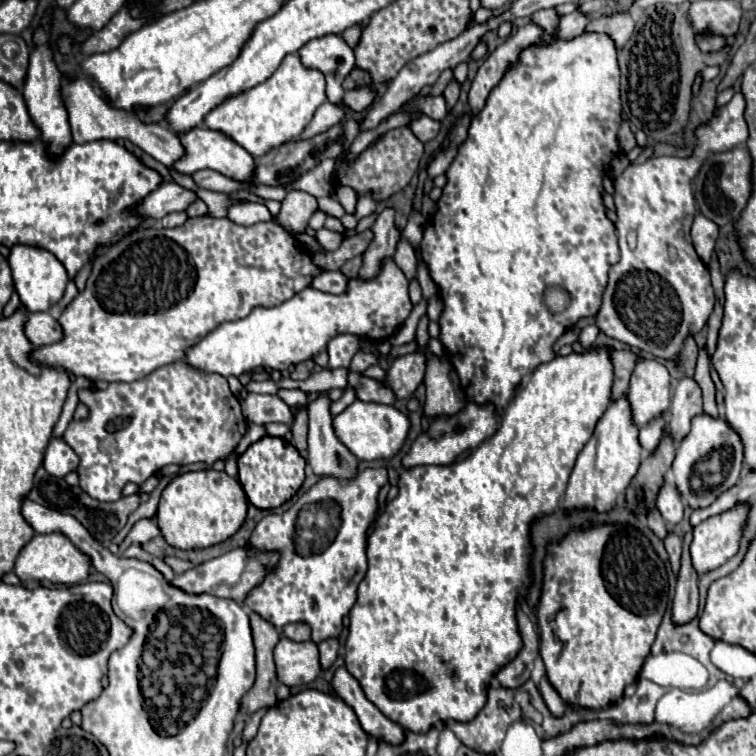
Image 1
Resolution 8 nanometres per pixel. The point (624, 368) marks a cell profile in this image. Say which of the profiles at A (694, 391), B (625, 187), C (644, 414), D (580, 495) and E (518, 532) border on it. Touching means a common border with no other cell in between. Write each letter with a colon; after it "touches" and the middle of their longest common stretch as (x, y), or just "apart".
A: apart
B: touches (636, 350)
C: touches (633, 372)
D: touches (618, 396)
E: touches (613, 375)

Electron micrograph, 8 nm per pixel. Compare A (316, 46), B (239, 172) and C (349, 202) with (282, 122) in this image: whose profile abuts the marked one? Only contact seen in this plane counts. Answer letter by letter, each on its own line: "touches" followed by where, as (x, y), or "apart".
A: touches (315, 69)
B: touches (231, 138)
C: apart

